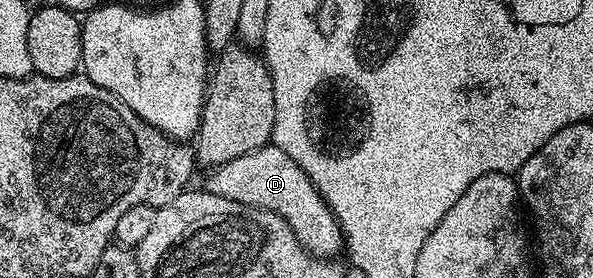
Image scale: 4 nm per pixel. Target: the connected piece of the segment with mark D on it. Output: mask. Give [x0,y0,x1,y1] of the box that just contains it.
[202,143,345,259]

